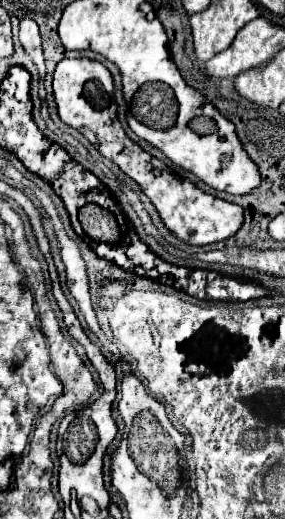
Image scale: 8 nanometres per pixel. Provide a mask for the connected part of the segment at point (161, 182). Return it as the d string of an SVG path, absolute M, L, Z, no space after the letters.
M62 59L54 71L54 101L60 119L78 129L106 159L114 161L130 179L134 179L140 189L148 195L156 207L166 229L188 245L208 245L232 237L242 225L242 207L208 195L194 187L188 179L180 179L166 165L142 151L134 141L130 141L116 117L116 101L112 97L114 85L110 71L92 59Z

